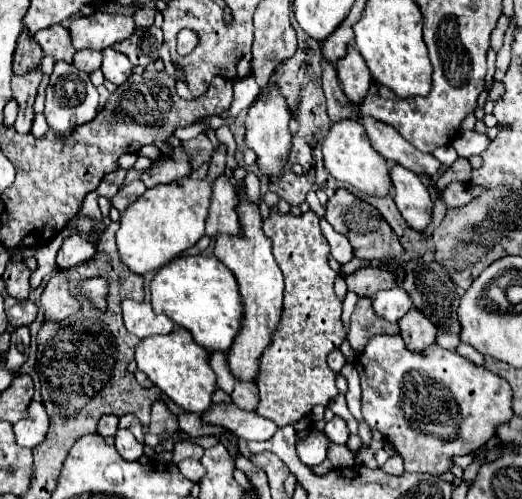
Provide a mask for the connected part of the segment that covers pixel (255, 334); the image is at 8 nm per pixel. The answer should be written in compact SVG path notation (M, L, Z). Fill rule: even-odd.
M243 180L235 186L237 192L237 206L235 212L241 222L241 234L229 236L219 234L215 238L215 256L235 274L239 284L239 294L243 302L243 322L237 338L233 340L227 360L231 366L231 372L241 380L253 380L259 368L259 356L265 350L265 346L271 342L271 334L279 322L281 316L281 300L283 300L283 276L281 270L271 254L273 242L263 232L263 218L259 212L259 206L251 202L245 194Z

